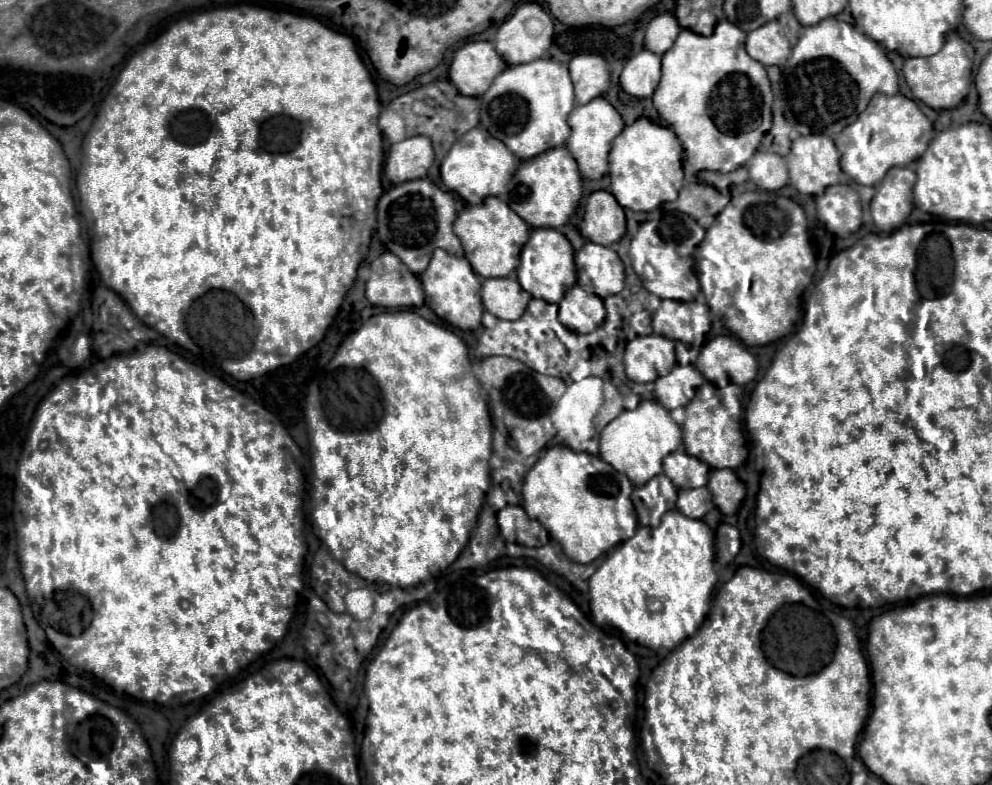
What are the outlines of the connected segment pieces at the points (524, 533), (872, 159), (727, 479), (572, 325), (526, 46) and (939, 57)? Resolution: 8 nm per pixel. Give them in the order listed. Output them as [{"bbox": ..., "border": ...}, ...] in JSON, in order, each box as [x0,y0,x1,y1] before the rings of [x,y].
[{"bbox":[497,505,531,545],"border":[[[507,505],[497,513],[497,523],[501,535],[507,543],[523,543],[531,545],[531,519],[519,505]]]},{"bbox":[835,93,933,185],"border":[[[875,93],[871,103],[867,105],[867,109],[859,115],[859,119],[845,127],[837,137],[835,137],[835,145],[841,153],[841,169],[859,185],[877,185],[885,173],[891,167],[907,167],[911,165],[917,157],[923,155],[923,151],[927,149],[929,141],[933,137],[933,123],[921,113],[921,109],[917,107],[917,103],[913,99],[907,99],[905,95],[883,95],[883,93]]]},{"bbox":[709,469,745,515],"border":[[[713,469],[709,473],[709,491],[713,493],[713,503],[721,509],[725,515],[735,515],[743,497],[745,497],[745,485],[735,475],[733,469]]]},{"bbox":[559,285,605,333],"border":[[[579,285],[569,289],[559,303],[559,321],[575,333],[591,333],[605,319],[603,299],[585,293]]]},{"bbox":[495,3,553,65],"border":[[[523,3],[519,5],[499,27],[497,37],[495,37],[495,49],[499,57],[507,65],[519,65],[519,63],[529,63],[539,59],[553,43],[553,23],[549,15],[535,3]]]},{"bbox":[903,33,971,109],"border":[[[949,33],[943,49],[931,57],[911,57],[903,65],[903,75],[907,85],[911,87],[913,97],[921,99],[931,109],[953,109],[961,105],[961,101],[969,93],[971,83],[971,59],[965,51],[965,41],[957,33]]]}]

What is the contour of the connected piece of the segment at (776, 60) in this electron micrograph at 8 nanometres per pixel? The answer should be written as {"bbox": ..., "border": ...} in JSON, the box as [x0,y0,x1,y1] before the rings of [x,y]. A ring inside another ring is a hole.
{"bbox":[745,21,791,67],"border":[[[769,21],[769,25],[761,25],[761,29],[749,33],[745,47],[755,61],[777,67],[785,67],[791,53],[791,45],[779,21]]]}

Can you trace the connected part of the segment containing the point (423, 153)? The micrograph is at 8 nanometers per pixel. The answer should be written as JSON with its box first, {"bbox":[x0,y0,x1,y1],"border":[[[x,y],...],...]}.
{"bbox":[385,137,435,185],"border":[[[409,137],[391,145],[389,157],[385,161],[385,175],[393,185],[427,177],[433,157],[435,155],[429,137]]]}

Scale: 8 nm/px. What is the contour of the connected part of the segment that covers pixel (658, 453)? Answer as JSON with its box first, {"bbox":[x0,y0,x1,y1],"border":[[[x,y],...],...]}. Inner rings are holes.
{"bbox":[601,401,681,485],"border":[[[641,401],[637,409],[623,411],[601,431],[601,459],[625,473],[633,485],[643,485],[661,473],[663,457],[681,445],[681,427],[671,419],[669,411],[657,401]]]}

